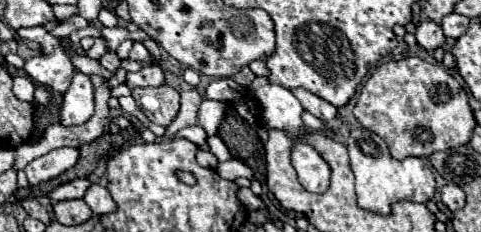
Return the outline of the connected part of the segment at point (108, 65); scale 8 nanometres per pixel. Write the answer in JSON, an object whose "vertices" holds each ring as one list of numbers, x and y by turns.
{"vertices":[[105,53,101,59,99,59,99,65,105,67,109,73,115,73,121,65,121,59,117,57,117,53]]}

